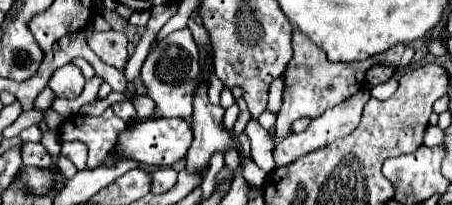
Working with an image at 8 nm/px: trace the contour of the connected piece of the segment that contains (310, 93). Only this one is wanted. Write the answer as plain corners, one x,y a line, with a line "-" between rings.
298,29
292,31
292,49
294,55
284,71
284,95
282,95
282,109
276,119
276,131
286,131
290,123
294,123
300,117
320,117
328,107
338,105
346,101
352,93
358,93
364,81
366,71
372,65
386,65
394,69
408,67
414,57
414,49
408,45
396,45
394,49
388,49
386,53
380,53
378,57
368,57
364,61
354,61
354,63
330,63
326,59
326,53
318,49
314,43
308,41
304,33

